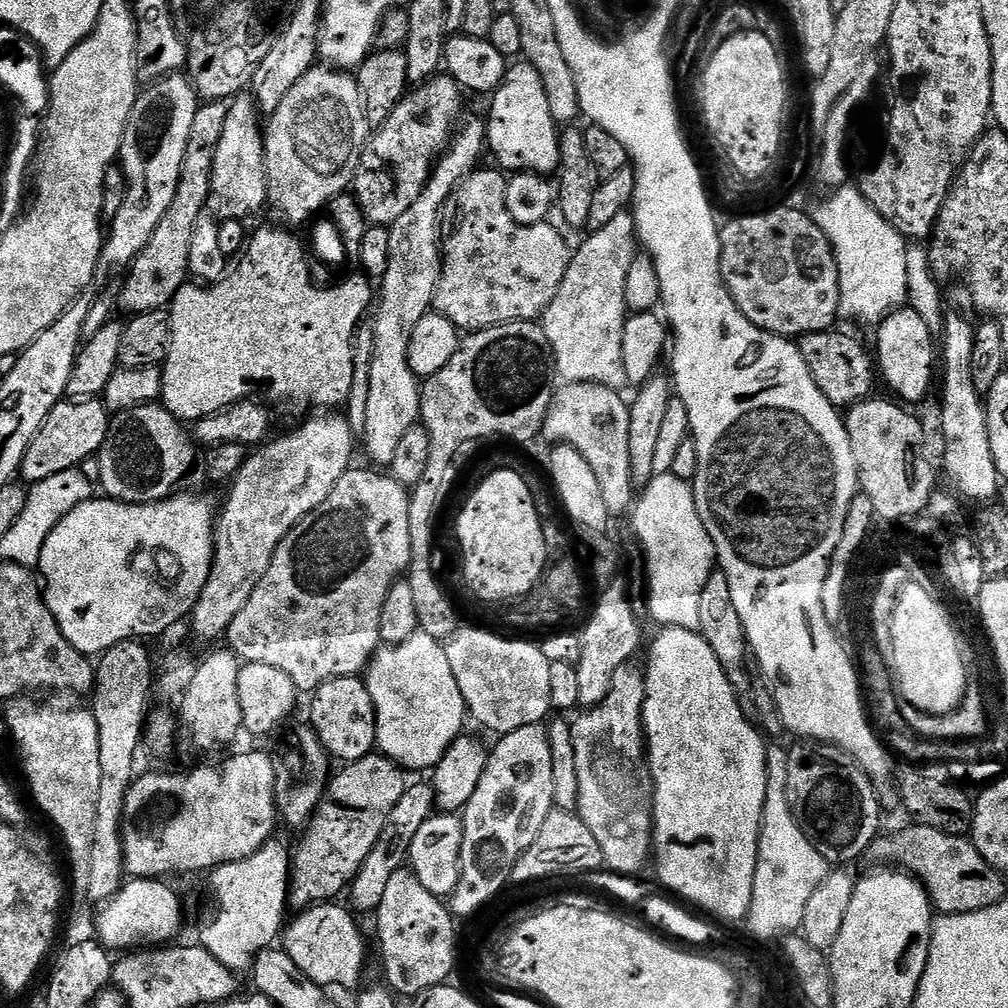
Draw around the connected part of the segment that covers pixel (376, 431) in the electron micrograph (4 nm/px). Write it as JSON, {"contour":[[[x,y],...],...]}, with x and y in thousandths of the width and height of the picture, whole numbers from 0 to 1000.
{"contour":[[[461,118],[455,124],[454,130],[449,134],[445,144],[440,148],[436,159],[433,160],[429,174],[425,177],[425,183],[415,192],[415,200],[395,216],[386,226],[387,232],[387,264],[383,264],[383,272],[375,282],[375,297],[371,302],[371,313],[373,318],[368,318],[370,327],[370,353],[367,355],[367,393],[363,404],[363,425],[359,434],[361,444],[365,452],[373,460],[388,462],[391,458],[391,449],[398,436],[407,427],[407,423],[415,420],[417,415],[417,386],[418,378],[407,367],[405,358],[405,344],[407,335],[411,331],[411,323],[419,319],[419,315],[425,313],[429,306],[431,288],[437,275],[437,260],[438,257],[438,230],[437,234],[437,209],[440,201],[449,197],[450,191],[456,182],[467,171],[472,170],[477,162],[476,154],[481,154],[484,128],[481,120]]]}

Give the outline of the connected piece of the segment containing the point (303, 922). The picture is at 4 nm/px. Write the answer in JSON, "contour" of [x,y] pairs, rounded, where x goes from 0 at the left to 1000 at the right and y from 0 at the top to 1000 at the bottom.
{"contour":[[[337,895],[311,897],[291,913],[289,910],[280,925],[280,942],[288,954],[322,982],[328,981],[328,976],[349,980],[361,964],[361,929],[353,918],[354,910],[342,901]]]}

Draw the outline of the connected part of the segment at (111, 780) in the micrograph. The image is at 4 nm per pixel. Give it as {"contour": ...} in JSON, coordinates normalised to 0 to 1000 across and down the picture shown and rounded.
{"contour":[[[138,634],[122,635],[100,647],[93,659],[95,677],[89,688],[89,705],[93,716],[97,716],[97,744],[101,756],[101,784],[97,788],[97,812],[93,815],[93,839],[89,839],[89,883],[88,894],[106,895],[119,884],[125,873],[122,851],[122,835],[120,833],[121,814],[123,813],[123,793],[127,781],[132,776],[135,762],[135,745],[141,738],[144,725],[147,689],[153,687],[153,653],[147,648],[146,638]]]}

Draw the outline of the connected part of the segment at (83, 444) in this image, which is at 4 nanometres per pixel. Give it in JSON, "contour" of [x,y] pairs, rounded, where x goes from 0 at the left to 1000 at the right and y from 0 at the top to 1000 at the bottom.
{"contour":[[[64,395],[59,397],[46,411],[46,419],[34,431],[26,450],[22,454],[18,472],[25,481],[31,482],[59,470],[61,466],[77,464],[85,454],[96,451],[99,443],[105,438],[107,430],[107,418],[109,410],[103,404],[102,396],[94,397],[73,397]]]}

